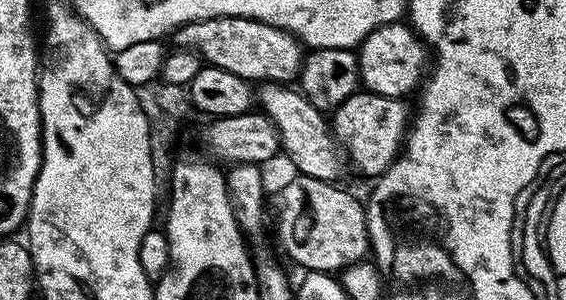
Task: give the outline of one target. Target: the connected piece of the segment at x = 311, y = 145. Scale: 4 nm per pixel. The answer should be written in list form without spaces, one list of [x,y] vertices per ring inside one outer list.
[[[264,83],[258,89],[258,105],[274,123],[280,133],[283,152],[288,153],[295,172],[302,177],[313,177],[333,183],[339,182],[344,173],[346,157],[332,135],[330,121],[314,103],[301,95],[299,88],[288,83]]]

